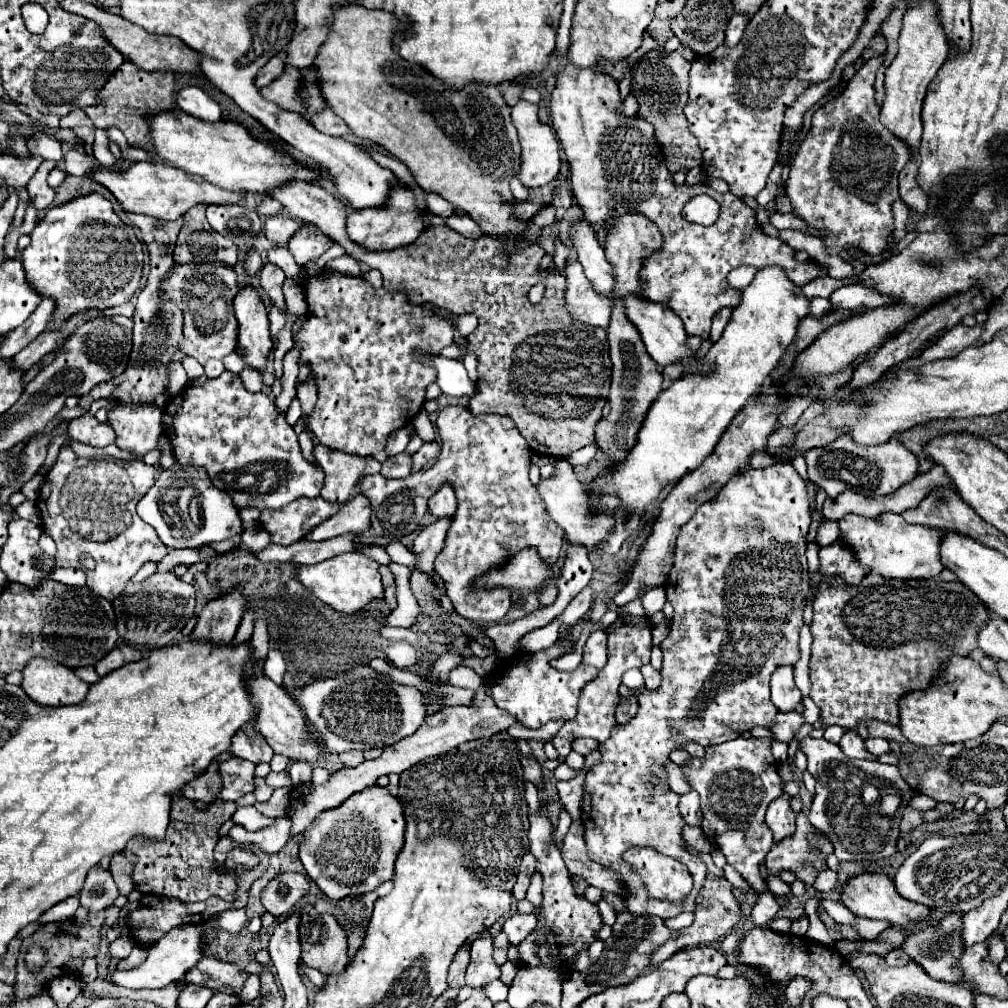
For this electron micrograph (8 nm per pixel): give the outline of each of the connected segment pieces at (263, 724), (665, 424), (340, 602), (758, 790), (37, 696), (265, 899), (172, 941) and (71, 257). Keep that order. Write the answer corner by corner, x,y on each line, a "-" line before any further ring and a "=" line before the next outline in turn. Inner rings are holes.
262,677
260,681
248,679
248,689
252,689
252,699
256,701
258,713
256,713
256,729
266,737
274,753
286,755
292,761
308,761
316,763
322,757
322,741
312,733
310,725
306,723
306,717
294,697
268,677
=
760,269
754,281
742,289
740,305
734,307
722,337
700,361
700,369
696,373
684,373
660,391
626,459
604,467
604,471
590,481
590,505
614,519
612,533
596,547
600,553
616,555
622,543
642,527
648,505
656,509
664,489
676,485
676,481
702,465
728,429
732,417
764,385
766,377
770,377
778,359
792,343
800,319
806,315
808,299
800,293
798,285
792,285
792,281
784,277
782,269
-
604,495
618,497
620,507
608,509
602,505
=
356,551
342,553
332,559
314,563
314,565
294,565
294,569
296,569
298,581
310,593
314,593
322,603
332,605
340,613
356,613
368,601
384,595
384,589
380,583
380,573
378,573
378,563
=
744,739
726,741
706,747
706,757
696,759
684,767
684,775
692,789
700,793
700,809
704,815
702,829
706,837
716,845
728,865
732,865
758,893
766,893
768,885
760,875
760,867
774,839
764,815
776,797
782,793
782,779
778,775
778,763
770,751
770,739
=
32,659
22,671
22,689
40,705
72,705
86,699
88,683
74,669
52,659
=
286,871
274,877
262,891
262,905
274,917
288,915
308,893
308,879
300,873
=
178,925
178,927
170,929
158,943
150,945
148,959
142,965
138,965
136,969
130,969
130,971
116,971
112,975
114,983
120,987
128,987
128,989
144,989
144,987
160,989
172,981
182,979
204,957
202,935
204,935
204,929
200,925
=
88,193
78,195
58,207
52,207
46,211
46,215
36,223
34,231
30,233
32,243
22,251
22,265
26,271
28,281
44,293
44,297
52,297
56,301
56,313
52,319
52,325
48,323
48,329
56,329
76,311
84,309
104,309
104,307
116,307
126,303
134,297
134,293
140,289
140,277
142,277
142,245
134,235
134,227
126,225
114,211
112,203
100,195
100,193

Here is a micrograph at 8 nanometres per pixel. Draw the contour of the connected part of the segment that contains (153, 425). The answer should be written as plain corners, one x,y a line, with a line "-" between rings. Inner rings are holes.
116,405
108,411
108,423
116,431
116,445
120,449
130,451
136,457
144,457
158,445
162,433
162,409
150,405
140,405
140,409
132,409
132,405

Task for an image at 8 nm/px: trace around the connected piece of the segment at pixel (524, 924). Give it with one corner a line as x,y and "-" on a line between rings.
514,913
512,917
508,917
504,921
504,933
508,935
512,945
518,945
528,933
532,933
532,929
536,927
536,919
534,913

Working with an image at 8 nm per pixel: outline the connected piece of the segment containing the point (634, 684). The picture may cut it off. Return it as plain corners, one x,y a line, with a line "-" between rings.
629,669
622,677
622,684
628,688
638,688
644,685
644,678
639,669

